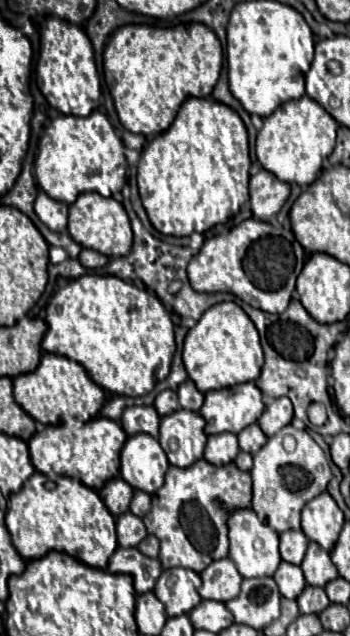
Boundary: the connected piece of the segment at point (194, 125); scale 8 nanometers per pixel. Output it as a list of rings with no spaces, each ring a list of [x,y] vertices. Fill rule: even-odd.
[[[187,99],[181,105],[171,127],[147,143],[137,165],[139,195],[151,225],[159,233],[175,237],[207,233],[217,225],[227,225],[249,199],[250,167],[247,129],[241,117],[231,107],[225,107],[215,99]]]

